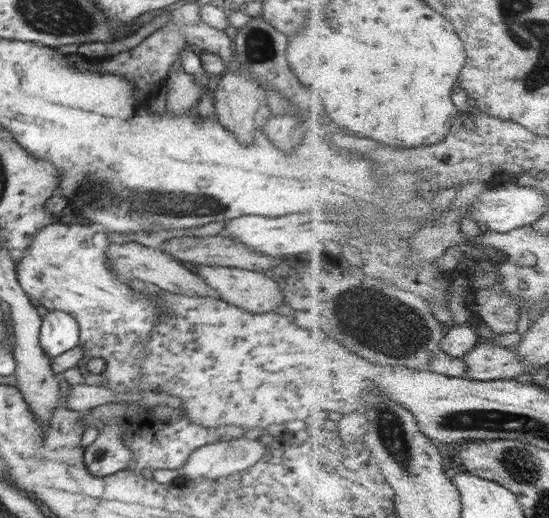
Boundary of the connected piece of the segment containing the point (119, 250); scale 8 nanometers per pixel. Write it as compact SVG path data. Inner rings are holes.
M110 242L107 249L107 261L119 279L131 283L134 279L144 281L148 286L167 292L186 294L190 297L215 297L219 299L216 290L212 289L198 274L194 274L174 257L159 248L146 247L137 242L117 244Z

